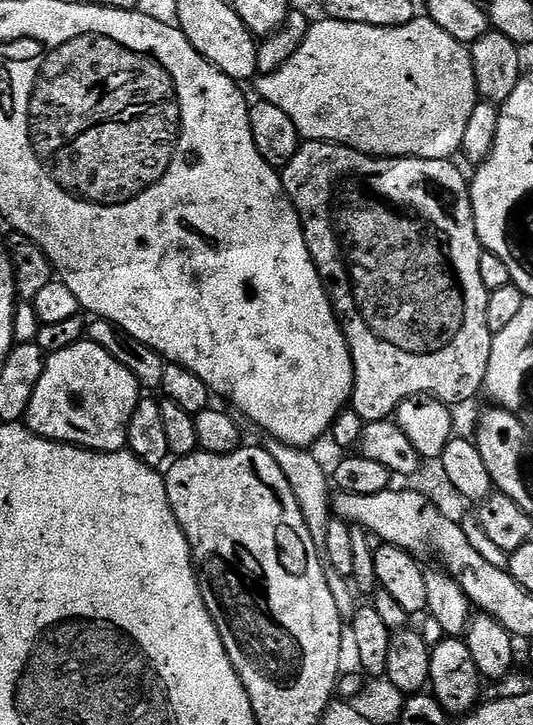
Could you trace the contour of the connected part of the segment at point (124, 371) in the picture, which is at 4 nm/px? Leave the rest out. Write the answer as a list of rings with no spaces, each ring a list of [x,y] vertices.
[[[80,340],[44,361],[44,373],[34,386],[34,398],[26,410],[23,423],[34,434],[47,440],[59,440],[61,444],[74,444],[77,448],[91,448],[93,452],[122,452],[128,442],[128,423],[142,392],[136,385],[137,373],[124,365],[123,359],[111,356],[100,344],[92,340]]]

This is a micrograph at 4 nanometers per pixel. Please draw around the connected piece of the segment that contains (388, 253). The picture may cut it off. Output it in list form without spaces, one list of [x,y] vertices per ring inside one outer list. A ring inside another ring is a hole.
[[[309,140],[301,143],[294,158],[290,158],[288,165],[282,169],[285,197],[292,201],[295,215],[300,217],[300,224],[304,227],[304,237],[308,248],[312,251],[312,260],[316,263],[318,274],[324,280],[326,295],[332,299],[336,319],[340,321],[344,337],[348,340],[348,349],[352,355],[352,365],[356,375],[350,408],[365,422],[389,419],[399,404],[412,396],[434,396],[444,404],[455,406],[474,399],[479,392],[481,395],[484,388],[494,335],[486,322],[489,291],[482,282],[482,274],[478,271],[482,245],[476,233],[476,223],[472,213],[470,180],[467,175],[464,177],[452,163],[451,159],[423,160],[413,156],[368,156],[365,152],[348,148],[344,144],[334,144],[331,140]],[[396,244],[420,244],[421,252],[416,256],[420,264],[414,265],[413,268],[408,264],[396,264]],[[432,244],[444,244],[444,249],[435,252]]]

